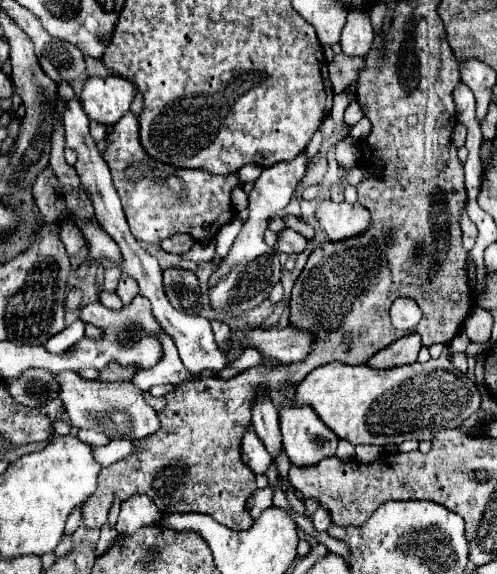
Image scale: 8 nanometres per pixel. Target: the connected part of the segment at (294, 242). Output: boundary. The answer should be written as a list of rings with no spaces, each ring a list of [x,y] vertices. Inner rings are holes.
[[[290,228],[282,230],[278,234],[278,242],[276,242],[276,250],[278,252],[286,252],[286,254],[294,254],[294,252],[302,252],[306,248],[306,238]]]

